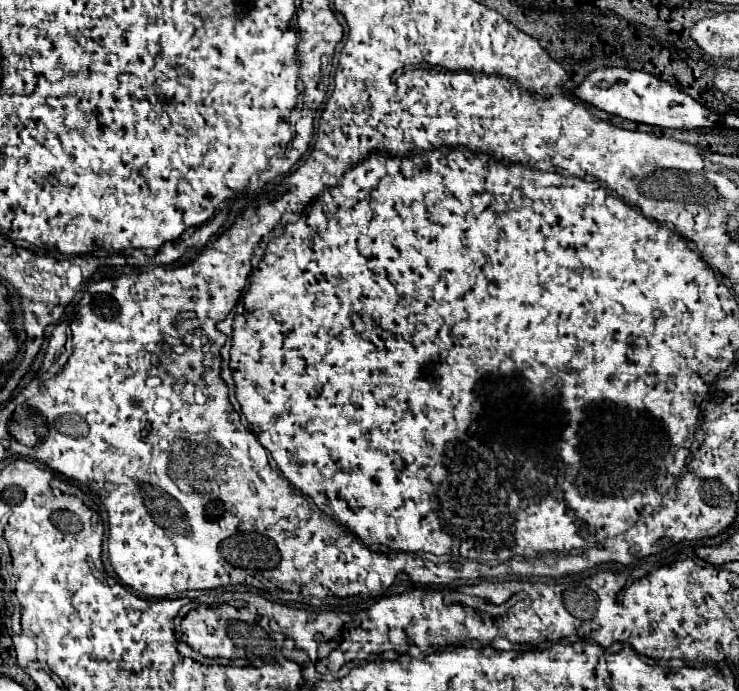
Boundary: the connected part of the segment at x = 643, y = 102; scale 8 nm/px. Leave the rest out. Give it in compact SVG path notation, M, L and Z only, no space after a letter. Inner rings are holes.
M616 66L596 68L580 82L580 86L574 90L574 94L580 100L584 100L608 114L616 114L616 116L622 116L632 122L642 122L642 124L652 124L652 126L662 126L662 128L692 130L692 128L710 128L710 126L716 126L718 122L722 122L720 114L716 114L710 108L696 102L682 88L678 88L654 74L648 74L642 70L632 70L632 68L616 68Z

